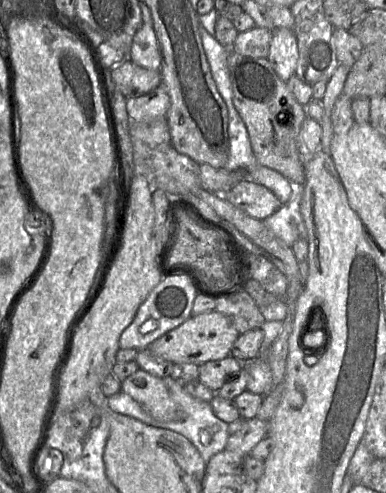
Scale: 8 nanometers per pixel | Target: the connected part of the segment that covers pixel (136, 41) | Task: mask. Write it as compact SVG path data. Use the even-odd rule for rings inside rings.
M142 20L133 37L128 58L138 66L160 71L162 54L152 23Z

